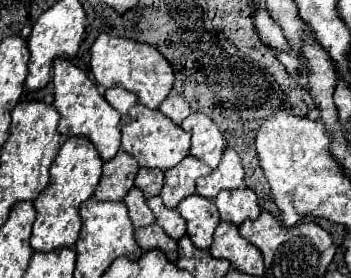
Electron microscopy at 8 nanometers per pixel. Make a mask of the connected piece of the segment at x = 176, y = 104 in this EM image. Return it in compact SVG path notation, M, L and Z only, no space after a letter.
M169 95L169 97L161 103L159 111L161 111L163 115L167 115L173 123L179 125L179 123L191 113L191 107L189 107L189 103L187 103L181 95Z

